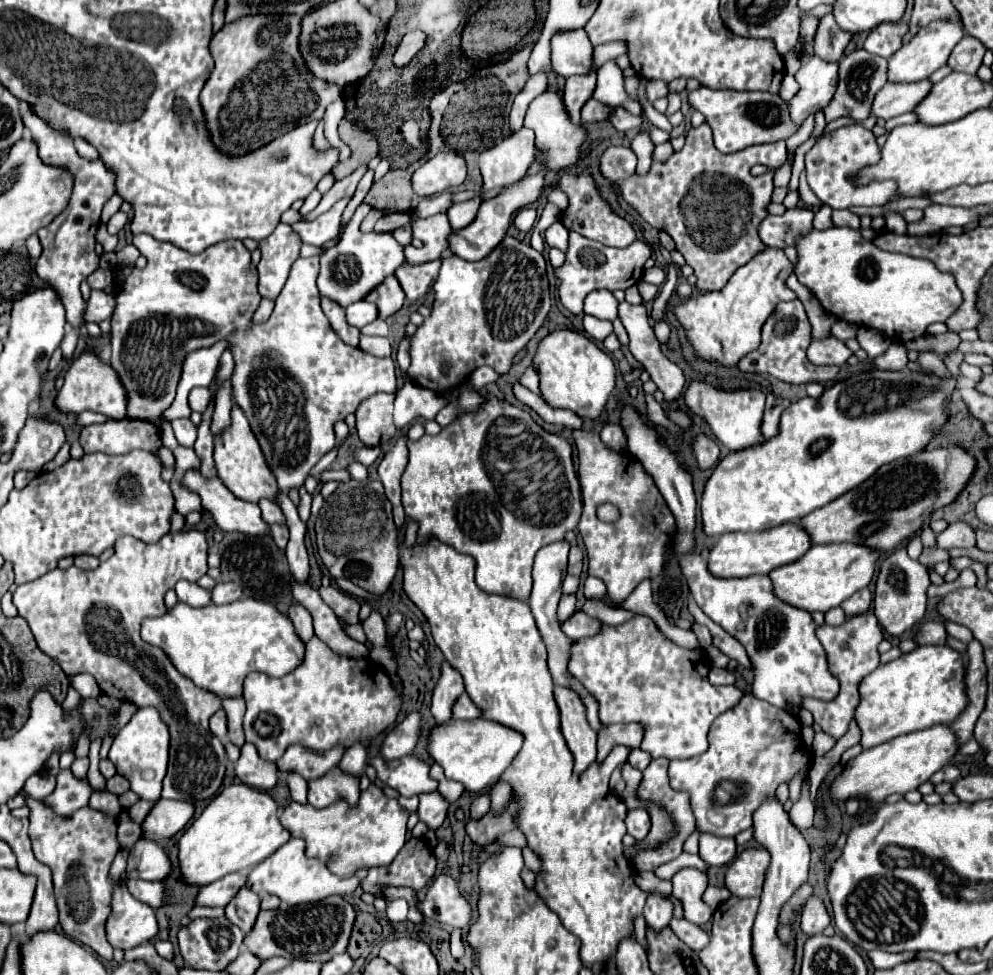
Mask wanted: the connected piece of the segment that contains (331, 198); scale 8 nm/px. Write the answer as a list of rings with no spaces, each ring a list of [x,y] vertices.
[[[361,165],[361,167],[357,167],[351,175],[347,175],[347,177],[341,179],[341,181],[337,181],[337,183],[333,185],[333,189],[331,189],[327,195],[323,195],[321,203],[317,205],[317,209],[311,211],[309,215],[305,215],[305,221],[313,221],[313,219],[317,219],[319,213],[325,213],[325,211],[327,211],[333,203],[337,203],[339,199],[343,199],[343,197],[351,197],[351,195],[355,193],[357,183],[359,183],[361,177],[365,175],[365,171],[367,171],[367,165]]]

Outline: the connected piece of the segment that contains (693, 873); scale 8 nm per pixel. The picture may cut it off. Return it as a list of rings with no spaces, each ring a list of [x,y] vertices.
[[[689,867],[675,873],[671,883],[671,895],[677,897],[683,907],[683,919],[695,925],[705,925],[713,915],[713,909],[703,901],[703,891],[707,889],[707,875],[699,869]]]

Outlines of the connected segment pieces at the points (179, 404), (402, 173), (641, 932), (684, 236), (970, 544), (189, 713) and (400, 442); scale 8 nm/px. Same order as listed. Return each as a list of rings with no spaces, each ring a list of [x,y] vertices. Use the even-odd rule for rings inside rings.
[[[221,340],[211,347],[203,347],[203,349],[195,349],[191,353],[187,353],[185,361],[183,361],[183,371],[181,371],[181,379],[179,379],[179,387],[177,387],[177,397],[173,401],[173,405],[159,417],[153,419],[155,425],[161,427],[163,421],[173,421],[177,417],[187,417],[191,411],[187,405],[187,395],[193,387],[205,387],[211,385],[217,365],[219,365],[219,357],[225,351],[227,341]]]
[[[413,167],[389,171],[379,183],[373,185],[363,203],[377,209],[397,209],[409,213],[417,201],[417,195],[411,187],[411,175]],[[369,199],[373,199],[373,203],[369,203]]]
[[[642,914],[637,916],[634,920],[634,932],[637,941],[647,951],[647,940],[646,940],[646,922]]]
[[[707,123],[699,127],[691,127],[687,133],[685,147],[673,153],[665,161],[653,161],[647,175],[631,175],[629,179],[615,181],[615,193],[621,193],[623,201],[633,207],[651,227],[661,227],[665,233],[673,237],[677,243],[677,251],[685,257],[685,261],[695,269],[697,289],[701,291],[719,291],[725,287],[729,277],[743,267],[749,259],[759,255],[765,249],[765,243],[759,239],[757,227],[769,215],[767,207],[773,195],[773,175],[787,161],[785,141],[755,145],[743,149],[741,153],[723,155],[713,145],[713,133]],[[753,165],[765,165],[767,171],[763,175],[751,175]]]
[[[951,523],[943,533],[937,535],[939,549],[973,549],[975,547],[975,531],[967,523]]]
[[[187,529],[167,533],[155,545],[145,545],[135,537],[119,537],[113,557],[95,571],[55,569],[37,581],[19,585],[13,593],[13,603],[29,623],[39,649],[55,659],[69,677],[89,673],[103,693],[131,701],[137,707],[153,705],[159,709],[171,733],[169,769],[161,797],[191,803],[211,799],[219,791],[227,769],[225,747],[209,729],[211,715],[221,709],[221,697],[195,687],[159,647],[143,643],[139,629],[143,619],[165,615],[163,597],[177,581],[197,581],[205,573],[205,535]]]
[[[405,437],[397,439],[393,449],[383,457],[383,461],[379,463],[379,481],[385,487],[385,495],[391,501],[393,519],[395,519],[395,527],[401,529],[405,523],[405,511],[401,502],[401,473],[407,465],[407,447],[405,447]]]

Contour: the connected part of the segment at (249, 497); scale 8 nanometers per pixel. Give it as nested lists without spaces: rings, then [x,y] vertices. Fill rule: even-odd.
[[[233,405],[233,413],[231,413],[231,427],[225,429],[221,435],[215,437],[215,465],[217,465],[217,475],[219,479],[225,483],[225,487],[239,499],[249,501],[249,503],[259,503],[261,499],[269,499],[273,503],[277,503],[277,495],[279,495],[279,487],[275,481],[275,475],[271,473],[271,469],[267,467],[267,461],[263,459],[263,451],[249,427],[247,417],[243,415],[243,411]]]

